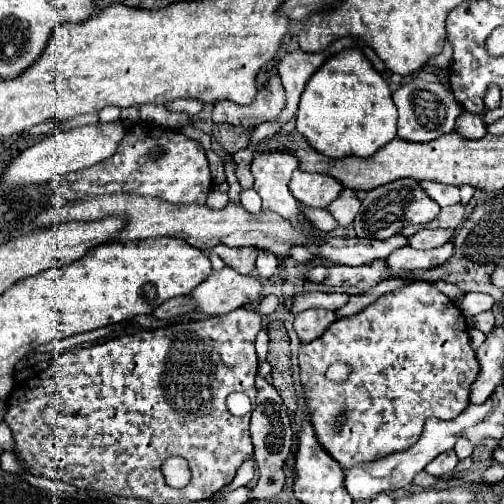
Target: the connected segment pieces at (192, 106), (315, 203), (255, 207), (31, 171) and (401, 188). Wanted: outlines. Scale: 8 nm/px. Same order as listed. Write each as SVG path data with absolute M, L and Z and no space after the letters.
M188 98L188 100L172 100L172 102L166 104L166 108L172 110L172 112L184 112L184 114L194 116L194 114L198 114L204 108L204 104Z
M296 170L290 180L292 196L312 208L326 208L342 192L340 182L328 178L326 174L312 174Z
M250 188L250 190L242 190L240 192L240 202L242 202L242 206L248 210L248 212L260 212L260 208L262 208L262 200L260 200L260 196L258 196L258 192L254 190L254 188Z
M122 120L116 122L108 122L108 124L94 124L94 126L82 126L82 128L72 128L68 132L56 130L50 136L46 136L44 140L36 142L34 146L26 148L16 160L12 160L2 176L2 186L8 188L16 188L16 186L24 186L24 184L36 184L36 182L48 182L52 178L56 178L56 174L68 174L68 172L76 172L82 168L90 168L106 158L110 158L112 154L116 154L120 140L126 134L126 126L122 124Z
M396 180L364 194L362 206L354 218L354 232L358 238L388 240L410 224L426 224L434 220L438 212L440 208L436 206L436 202L432 202L432 198L428 198L428 194L420 190L420 184L416 180Z

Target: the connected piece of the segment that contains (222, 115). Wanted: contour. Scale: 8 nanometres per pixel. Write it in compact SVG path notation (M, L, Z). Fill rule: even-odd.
M274 76L266 88L262 88L252 104L240 106L230 100L220 100L214 104L212 122L226 122L232 126L254 128L262 122L278 118L286 106L286 94L280 82L280 76Z

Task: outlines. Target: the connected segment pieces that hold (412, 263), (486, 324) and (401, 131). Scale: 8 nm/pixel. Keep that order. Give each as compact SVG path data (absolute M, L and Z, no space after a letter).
M452 242L432 250L416 250L406 246L404 250L392 252L390 258L386 260L386 266L392 274L412 272L412 270L432 270L436 266L442 266L452 256L452 248L454 248Z
M482 312L482 314L474 316L472 328L480 330L482 334L490 334L492 328L494 328L494 314L492 314L492 312Z
M420 80L402 84L394 94L394 104L398 108L398 136L408 142L430 142L442 134L454 130L454 120L462 112L462 106L456 102L450 88L434 82L434 90L426 90Z

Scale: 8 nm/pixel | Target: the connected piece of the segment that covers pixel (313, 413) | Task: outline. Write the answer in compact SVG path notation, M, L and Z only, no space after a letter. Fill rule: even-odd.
M412 282L382 294L362 312L336 320L320 338L300 346L298 366L316 440L342 468L382 458L394 450L406 450L418 442L424 422L430 416L440 420L456 418L468 406L470 386L480 372L476 354L468 342L466 318L460 308L430 282ZM338 360L352 366L352 374L346 382L332 382L324 376L326 368Z

